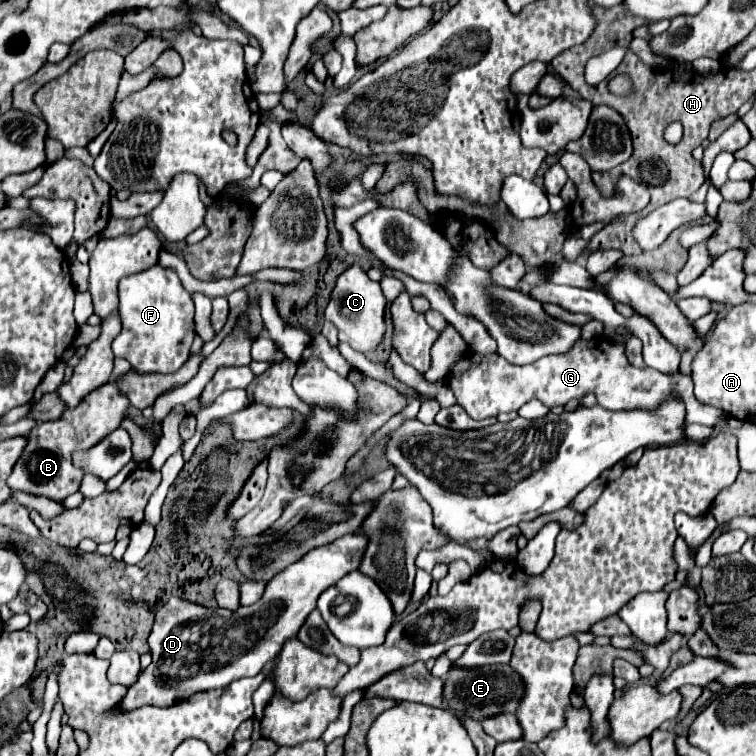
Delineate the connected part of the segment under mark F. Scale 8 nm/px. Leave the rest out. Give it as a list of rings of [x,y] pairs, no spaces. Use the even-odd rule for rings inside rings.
[[[152,266],[140,274],[120,280],[122,332],[112,342],[114,356],[126,358],[136,372],[172,374],[190,356],[194,340],[194,302],[180,284],[174,270]]]

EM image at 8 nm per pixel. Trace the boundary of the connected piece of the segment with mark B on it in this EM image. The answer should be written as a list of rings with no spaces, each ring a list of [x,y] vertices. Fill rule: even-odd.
[[[108,382],[100,386],[100,390],[88,394],[88,398],[80,402],[80,406],[66,410],[58,420],[36,424],[28,432],[28,446],[24,448],[24,454],[18,458],[12,474],[6,480],[8,486],[12,490],[22,490],[34,496],[46,496],[50,500],[62,500],[74,494],[80,488],[84,474],[78,468],[74,468],[72,452],[88,450],[94,444],[98,444],[104,436],[108,436],[112,430],[116,430],[128,406],[128,398],[116,390],[114,382]]]

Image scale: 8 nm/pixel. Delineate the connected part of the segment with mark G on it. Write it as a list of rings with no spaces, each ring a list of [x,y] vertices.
[[[580,340],[576,346],[560,356],[546,356],[534,364],[516,366],[508,360],[500,358],[500,354],[476,354],[468,352],[464,358],[454,362],[446,374],[446,384],[452,388],[458,404],[468,412],[470,418],[482,420],[490,416],[498,416],[500,412],[518,410],[524,402],[538,398],[548,408],[564,406],[572,398],[582,398],[588,392],[594,392],[598,404],[608,410],[634,410],[646,408],[652,410],[660,402],[668,398],[668,394],[676,392],[686,406],[686,422],[698,422],[704,426],[716,426],[718,418],[726,416],[720,408],[702,404],[696,400],[692,392],[692,378],[684,374],[666,376],[660,372],[644,372],[642,368],[634,368],[626,354],[624,344],[616,346],[604,340]]]

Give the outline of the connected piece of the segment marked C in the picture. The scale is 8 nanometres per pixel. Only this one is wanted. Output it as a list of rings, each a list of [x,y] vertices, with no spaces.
[[[354,262],[338,276],[330,302],[326,306],[324,318],[338,326],[338,330],[340,330],[338,338],[342,342],[348,342],[358,352],[370,352],[370,350],[376,350],[376,346],[380,344],[380,340],[386,332],[384,308],[386,308],[386,298],[380,290],[380,284],[370,280],[366,270],[358,262]]]

